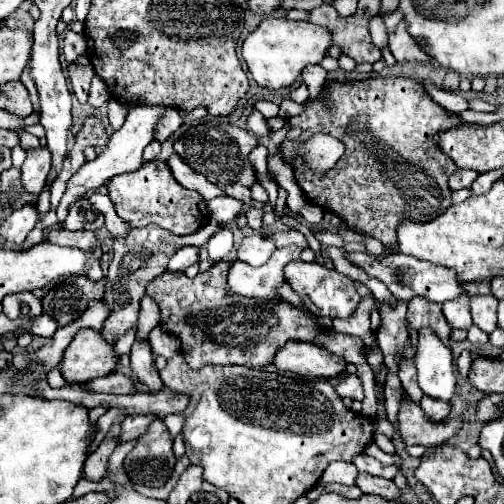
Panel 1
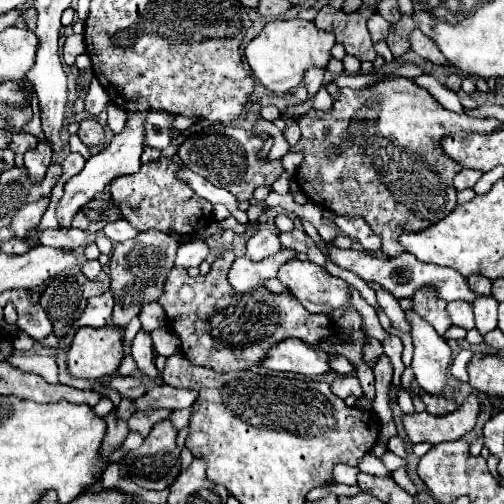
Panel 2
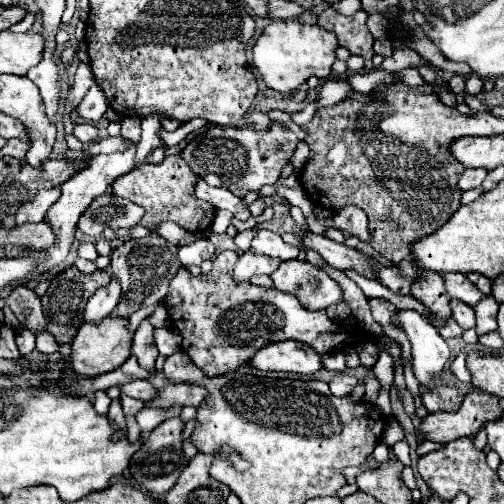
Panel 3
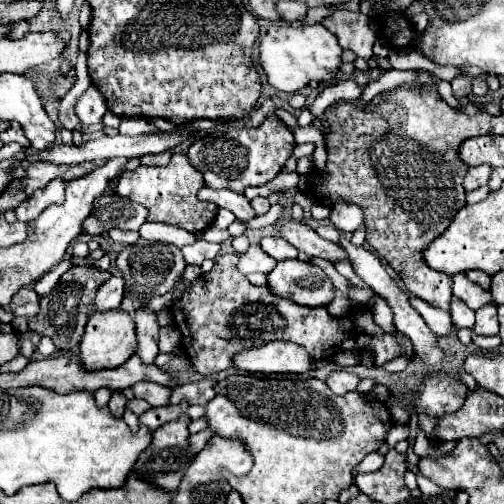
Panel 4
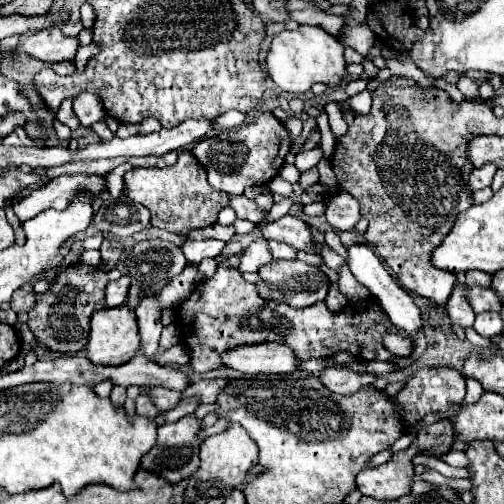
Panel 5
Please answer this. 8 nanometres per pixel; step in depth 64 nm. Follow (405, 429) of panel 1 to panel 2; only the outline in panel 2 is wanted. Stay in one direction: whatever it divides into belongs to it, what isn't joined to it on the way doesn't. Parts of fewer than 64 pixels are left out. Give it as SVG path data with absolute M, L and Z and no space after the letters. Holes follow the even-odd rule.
M472 394L460 404L456 412L448 416L432 416L428 412L404 416L404 428L412 444L450 442L450 440L456 440L468 434L476 426L478 414L484 408L490 408L490 404L484 404L480 396Z

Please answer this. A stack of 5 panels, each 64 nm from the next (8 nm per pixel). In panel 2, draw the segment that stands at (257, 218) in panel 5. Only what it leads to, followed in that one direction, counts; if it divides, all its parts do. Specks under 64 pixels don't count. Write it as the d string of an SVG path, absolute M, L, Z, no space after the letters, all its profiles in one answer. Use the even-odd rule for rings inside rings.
M184 168L184 170L180 172L180 178L186 180L186 182L190 184L190 188L192 188L200 198L204 198L204 200L208 200L208 202L212 202L212 204L222 204L222 206L228 208L228 212L230 212L238 222L242 222L242 224L248 222L246 212L238 208L236 196L232 196L228 190L218 188L218 186L214 186L214 184L208 184L208 180L204 180L202 176L194 174L194 172L188 170L188 168Z

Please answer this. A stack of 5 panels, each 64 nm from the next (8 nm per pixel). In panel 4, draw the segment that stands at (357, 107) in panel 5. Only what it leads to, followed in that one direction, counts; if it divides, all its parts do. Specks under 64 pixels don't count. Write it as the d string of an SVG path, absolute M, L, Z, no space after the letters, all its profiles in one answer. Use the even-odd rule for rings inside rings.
M390 70L390 72L386 72L384 76L380 76L378 80L370 82L370 84L364 88L362 96L360 96L358 100L348 100L348 104L356 106L358 110L366 110L374 96L378 96L380 92L392 90L392 88L396 88L396 86L402 86L402 84L418 84L416 72L412 72L412 70Z

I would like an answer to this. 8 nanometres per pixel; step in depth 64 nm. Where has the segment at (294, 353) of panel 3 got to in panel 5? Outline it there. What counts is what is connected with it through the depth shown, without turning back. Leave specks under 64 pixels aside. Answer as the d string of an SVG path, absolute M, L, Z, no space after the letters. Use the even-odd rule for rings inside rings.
M248 344L242 348L232 348L222 356L224 366L238 370L242 374L284 374L298 370L298 360L290 348L284 344Z

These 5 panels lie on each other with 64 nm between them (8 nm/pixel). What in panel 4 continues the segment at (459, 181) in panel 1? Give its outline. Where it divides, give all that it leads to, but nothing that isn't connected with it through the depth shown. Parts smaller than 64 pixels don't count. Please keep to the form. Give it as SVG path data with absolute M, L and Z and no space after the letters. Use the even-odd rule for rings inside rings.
M476 166L476 168L470 168L466 178L464 178L464 188L466 190L476 190L480 186L486 186L488 180L490 180L490 172L492 168L490 166Z

